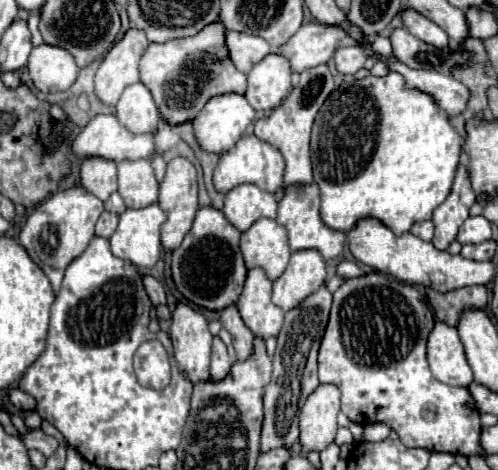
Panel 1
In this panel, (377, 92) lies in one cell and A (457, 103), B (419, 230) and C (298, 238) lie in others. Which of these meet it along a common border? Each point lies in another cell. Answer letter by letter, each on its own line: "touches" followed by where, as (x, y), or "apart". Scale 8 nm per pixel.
A: touches (421, 90)
B: touches (418, 221)
C: touches (319, 211)

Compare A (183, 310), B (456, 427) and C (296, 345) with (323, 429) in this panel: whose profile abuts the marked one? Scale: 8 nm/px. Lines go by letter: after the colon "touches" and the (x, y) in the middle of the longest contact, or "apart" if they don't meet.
A: apart
B: touches (339, 390)
C: touches (299, 413)

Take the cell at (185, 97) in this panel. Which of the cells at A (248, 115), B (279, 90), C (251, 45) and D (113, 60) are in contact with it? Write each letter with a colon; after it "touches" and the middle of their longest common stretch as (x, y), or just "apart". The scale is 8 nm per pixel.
A: touches (216, 96)
B: touches (247, 83)
C: touches (229, 55)
D: touches (138, 70)

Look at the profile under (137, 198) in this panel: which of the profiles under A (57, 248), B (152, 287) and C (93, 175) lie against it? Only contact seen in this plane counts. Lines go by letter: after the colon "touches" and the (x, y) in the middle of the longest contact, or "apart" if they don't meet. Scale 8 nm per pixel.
A: apart
B: apart
C: touches (116, 177)

